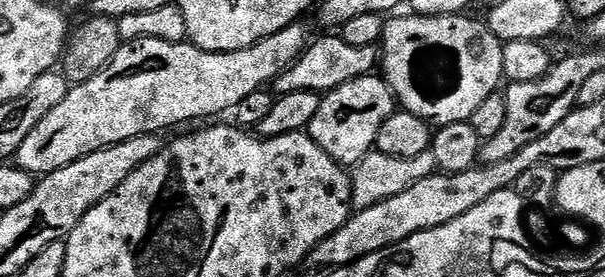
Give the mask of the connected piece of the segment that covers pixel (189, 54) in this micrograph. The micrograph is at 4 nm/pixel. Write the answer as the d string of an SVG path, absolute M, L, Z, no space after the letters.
M296 21L290 26L285 26L280 32L276 32L272 36L268 36L264 40L260 40L256 44L252 44L248 48L237 50L236 52L201 50L198 46L191 44L189 41L165 42L164 40L141 38L135 42L122 42L115 55L112 56L111 62L108 63L99 74L92 76L86 83L71 85L69 89L67 89L64 100L60 100L60 104L56 104L56 108L52 108L52 112L48 112L48 116L44 116L44 120L40 120L40 124L36 124L36 128L32 128L32 132L28 132L28 137L24 139L24 144L20 144L20 148L18 149L16 165L19 166L21 170L27 170L27 172L35 176L51 174L52 172L56 172L56 168L64 168L68 164L72 164L92 152L107 150L112 144L120 144L124 140L132 140L133 138L144 136L145 134L158 134L159 132L163 132L162 130L172 129L173 126L182 126L185 122L194 122L197 118L210 118L206 120L217 119L214 118L217 114L225 115L233 106L240 104L240 100L245 100L252 92L269 87L285 70L290 69L290 65L306 51L308 45L306 30L302 25L303 23L301 21Z

